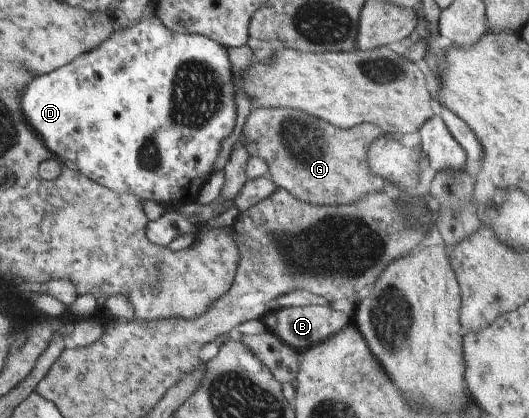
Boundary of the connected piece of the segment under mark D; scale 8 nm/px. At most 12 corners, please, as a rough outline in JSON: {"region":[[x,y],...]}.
{"region":[[143,16],[25,87],[119,195],[195,202],[235,129],[229,48]]}

